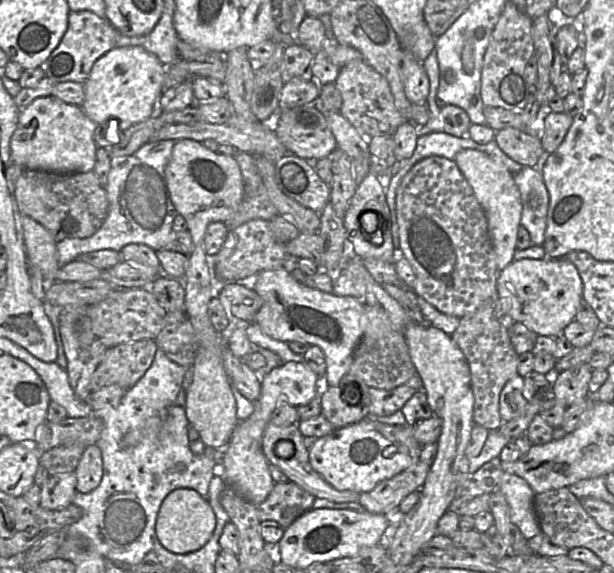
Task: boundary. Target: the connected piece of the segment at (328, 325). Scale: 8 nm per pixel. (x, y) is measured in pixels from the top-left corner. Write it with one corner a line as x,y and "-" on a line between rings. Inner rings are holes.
286,268
263,270
258,273
254,291
262,298
263,305
254,322
264,333
286,343
303,341
319,346
325,354
326,377
320,376
317,394
328,386
336,386
348,374
354,351
365,329
365,305
352,296
337,296
309,288
298,282

